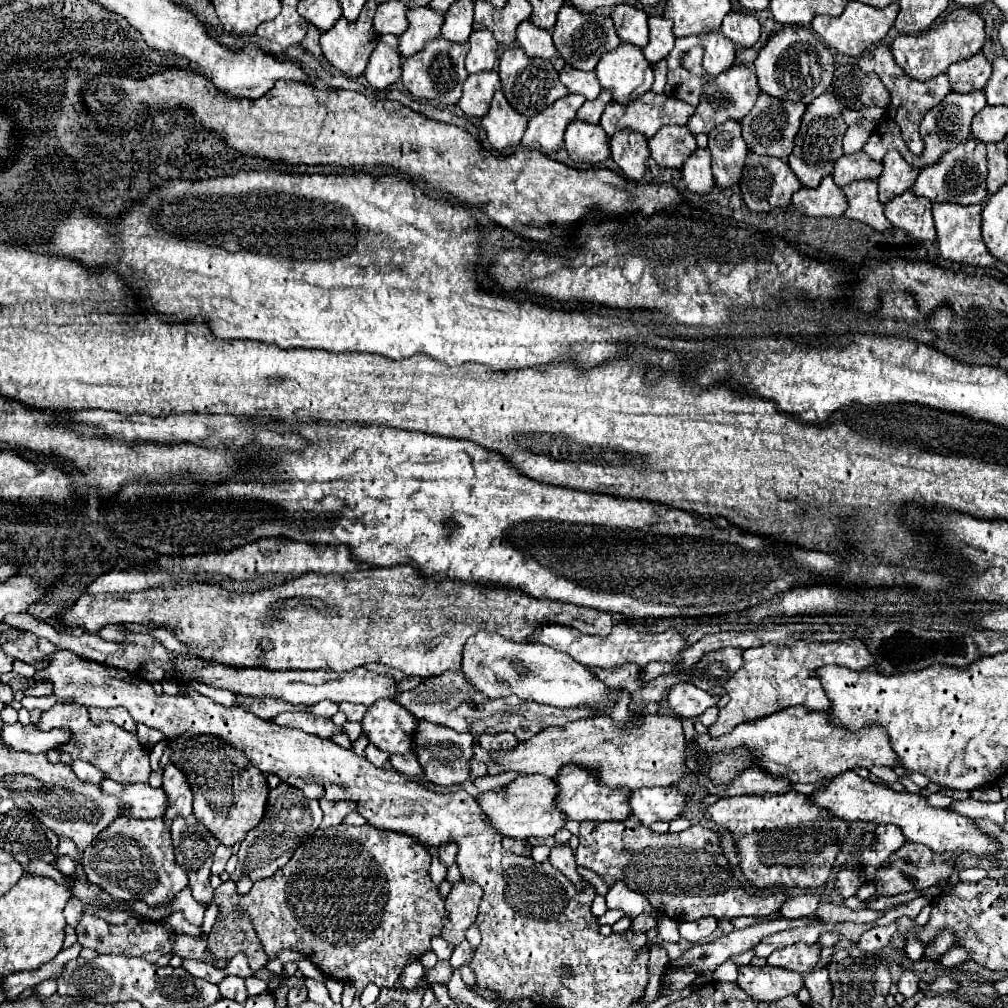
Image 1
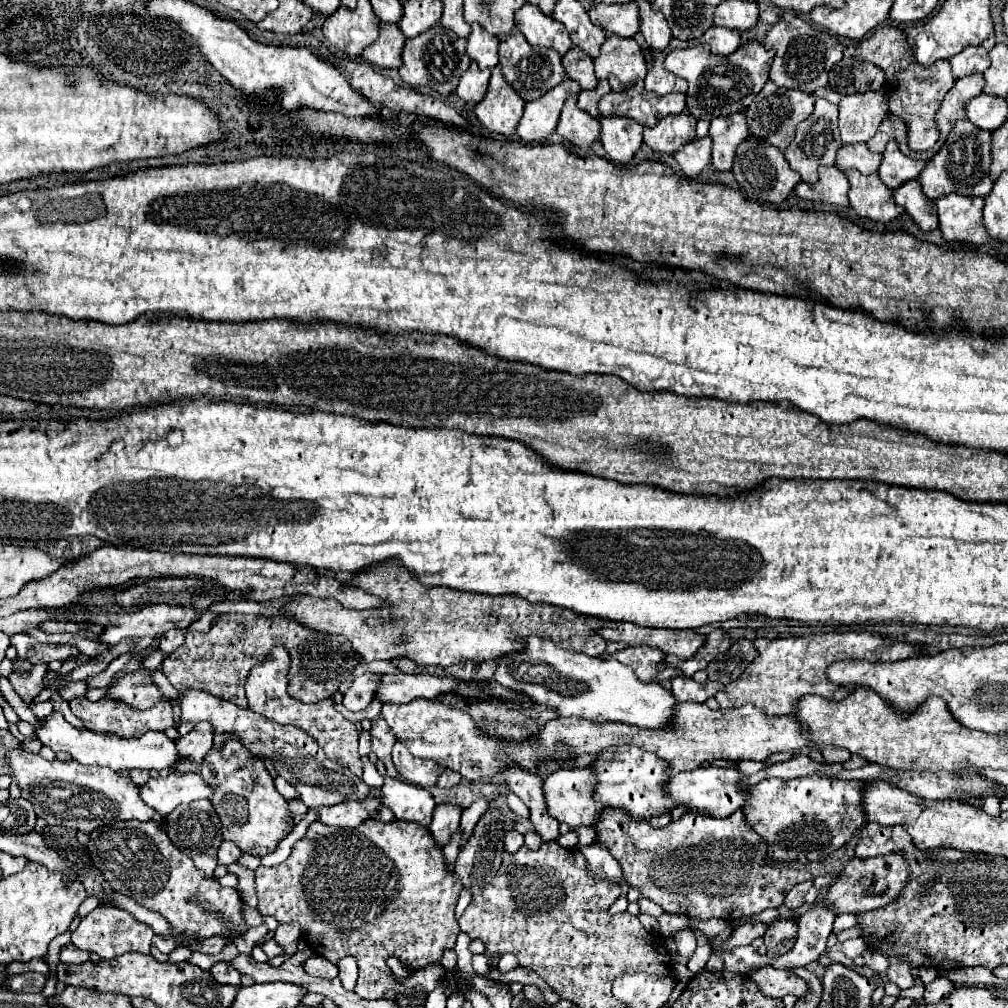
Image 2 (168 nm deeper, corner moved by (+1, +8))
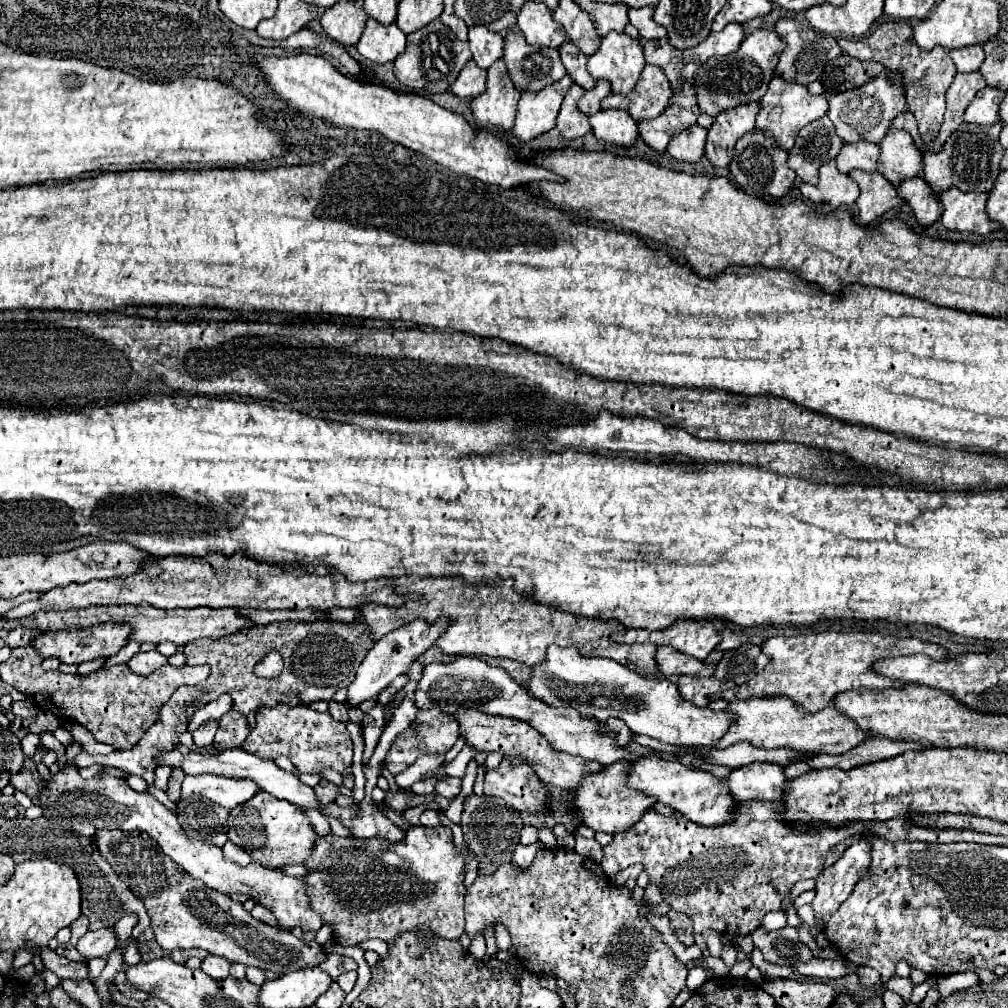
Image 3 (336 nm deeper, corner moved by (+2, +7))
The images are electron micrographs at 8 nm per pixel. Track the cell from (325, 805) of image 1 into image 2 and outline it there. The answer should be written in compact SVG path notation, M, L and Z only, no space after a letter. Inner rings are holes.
M367 797L365 803L361 801L345 801L331 807L321 807L319 821L333 825L333 827L359 827L363 821L373 819L381 809L381 801L375 797Z

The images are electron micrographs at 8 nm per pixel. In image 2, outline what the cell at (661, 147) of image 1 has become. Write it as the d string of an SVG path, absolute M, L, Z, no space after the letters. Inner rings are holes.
M683 111L679 115L669 115L659 119L655 127L647 127L643 133L643 141L653 151L675 153L685 143L695 139L695 125L697 119L689 111Z

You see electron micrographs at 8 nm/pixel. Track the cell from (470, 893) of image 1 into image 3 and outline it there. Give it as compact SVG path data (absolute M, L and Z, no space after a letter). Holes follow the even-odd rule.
M472 794L464 800L460 826L464 830L464 836L470 836L468 838L470 850L478 856L478 874L490 874L500 864L506 864L512 860L512 852L520 842L520 830L524 822L534 822L530 818L534 816L526 812L516 812L516 808L508 808L508 804L504 804L504 800L500 798Z

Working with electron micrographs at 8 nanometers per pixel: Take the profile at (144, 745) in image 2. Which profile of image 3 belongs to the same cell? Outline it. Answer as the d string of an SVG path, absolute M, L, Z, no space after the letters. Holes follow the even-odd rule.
M232 746L232 748L220 750L218 754L188 752L186 756L180 754L178 750L162 750L162 752L158 752L158 756L156 756L156 764L158 764L158 766L170 766L170 768L182 768L186 774L204 774L204 772L210 772L210 774L222 774L222 776L240 776L240 778L244 778L244 780L256 782L260 790L264 790L264 792L268 792L268 794L272 794L272 796L276 796L276 798L288 800L288 802L296 804L298 808L316 808L316 810L320 810L322 814L332 816L332 818L354 818L354 816L356 816L356 804L346 806L346 808L340 808L340 806L336 806L334 802L330 802L328 806L320 806L320 802L318 802L314 790L312 790L310 786L302 784L302 782L298 780L298 776L280 770L272 760L264 760L264 758L252 756L252 752L244 752L244 748L240 748L240 746Z

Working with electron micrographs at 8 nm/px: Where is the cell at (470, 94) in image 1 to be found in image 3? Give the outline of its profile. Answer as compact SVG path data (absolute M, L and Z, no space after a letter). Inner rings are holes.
M470 60L470 62L462 68L458 80L450 86L450 90L452 90L458 98L466 98L466 100L476 98L480 92L484 92L484 88L486 88L486 70L478 68L474 60Z

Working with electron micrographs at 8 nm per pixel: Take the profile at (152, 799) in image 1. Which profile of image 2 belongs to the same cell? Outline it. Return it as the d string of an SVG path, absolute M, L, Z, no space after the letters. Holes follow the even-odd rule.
M169 773L169 777L149 779L141 787L141 799L161 815L169 815L175 807L195 799L211 799L211 795L213 789L199 773Z

